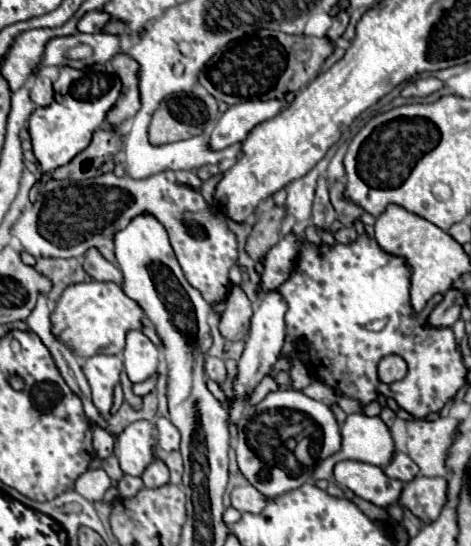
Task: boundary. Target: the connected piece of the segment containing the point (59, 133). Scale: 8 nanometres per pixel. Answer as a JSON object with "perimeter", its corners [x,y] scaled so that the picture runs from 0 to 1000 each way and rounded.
{"perimeter":[[[149,121],[127,125],[127,139],[115,154],[110,190],[81,194],[59,216],[68,278],[89,304],[89,315],[110,315],[144,300],[191,264],[195,242],[221,227],[225,205],[255,176],[255,161],[259,154],[246,136],[229,132],[221,121],[191,121],[183,128],[161,128]]]}

